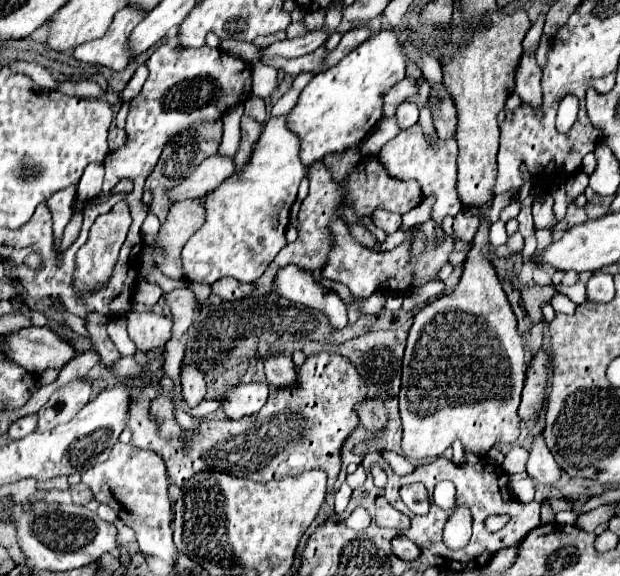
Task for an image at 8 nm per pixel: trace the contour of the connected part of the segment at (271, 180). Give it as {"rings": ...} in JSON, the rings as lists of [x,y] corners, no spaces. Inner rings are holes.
{"rings":[[[288,115],[270,117],[256,143],[248,169],[234,173],[206,195],[206,223],[182,249],[186,279],[212,285],[222,277],[234,277],[242,283],[254,283],[286,245],[284,231],[288,213],[304,175],[306,167],[300,161],[300,137],[288,129]]]}

